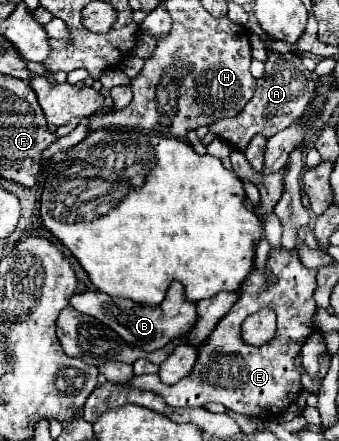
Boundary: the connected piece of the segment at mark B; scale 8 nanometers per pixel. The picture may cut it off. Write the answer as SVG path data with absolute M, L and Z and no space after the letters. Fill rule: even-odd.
M180 283L172 285L172 289L168 291L166 299L160 305L138 305L128 299L110 297L100 291L78 293L70 299L70 305L82 313L86 313L86 303L94 303L94 305L88 305L88 307L92 307L92 311L88 311L90 315L94 315L98 321L102 321L104 325L114 329L118 335L122 335L122 339L128 345L140 347L144 351L156 351L156 349L164 347L168 341L176 339L178 335L188 333L196 321L196 305L192 301L184 299L184 289Z

